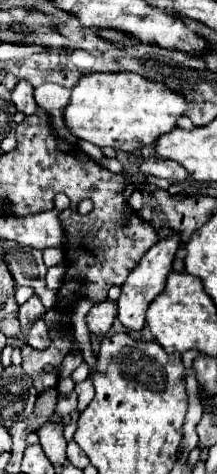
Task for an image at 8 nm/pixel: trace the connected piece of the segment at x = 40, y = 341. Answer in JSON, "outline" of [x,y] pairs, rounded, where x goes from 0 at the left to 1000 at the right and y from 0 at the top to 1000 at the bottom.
{"outline":[[[175,673],[166,681],[138,686],[129,703],[111,707],[111,724],[157,732],[157,736],[212,736],[230,728],[230,707],[203,673]]]}

